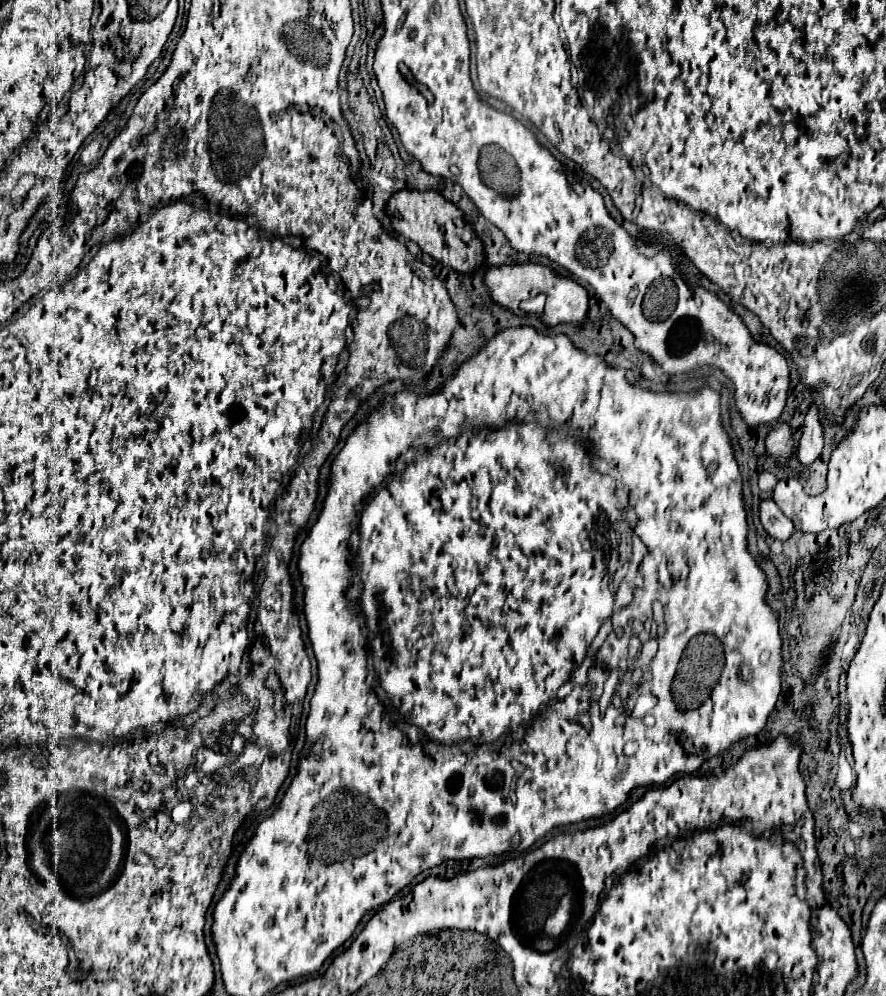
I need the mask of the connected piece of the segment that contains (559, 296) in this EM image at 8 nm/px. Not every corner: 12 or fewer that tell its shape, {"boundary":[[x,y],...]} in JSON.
{"boundary":[[546,264],[484,270],[490,296],[520,314],[546,294],[548,326],[584,322],[588,292]]}

